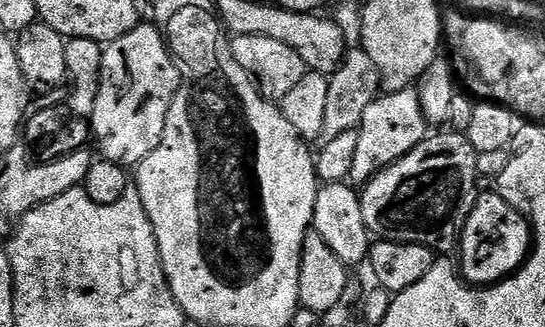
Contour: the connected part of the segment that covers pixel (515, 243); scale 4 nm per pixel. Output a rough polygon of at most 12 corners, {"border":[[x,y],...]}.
{"border":[[514,208],[476,210],[456,266],[468,284],[508,272],[528,250]]}

